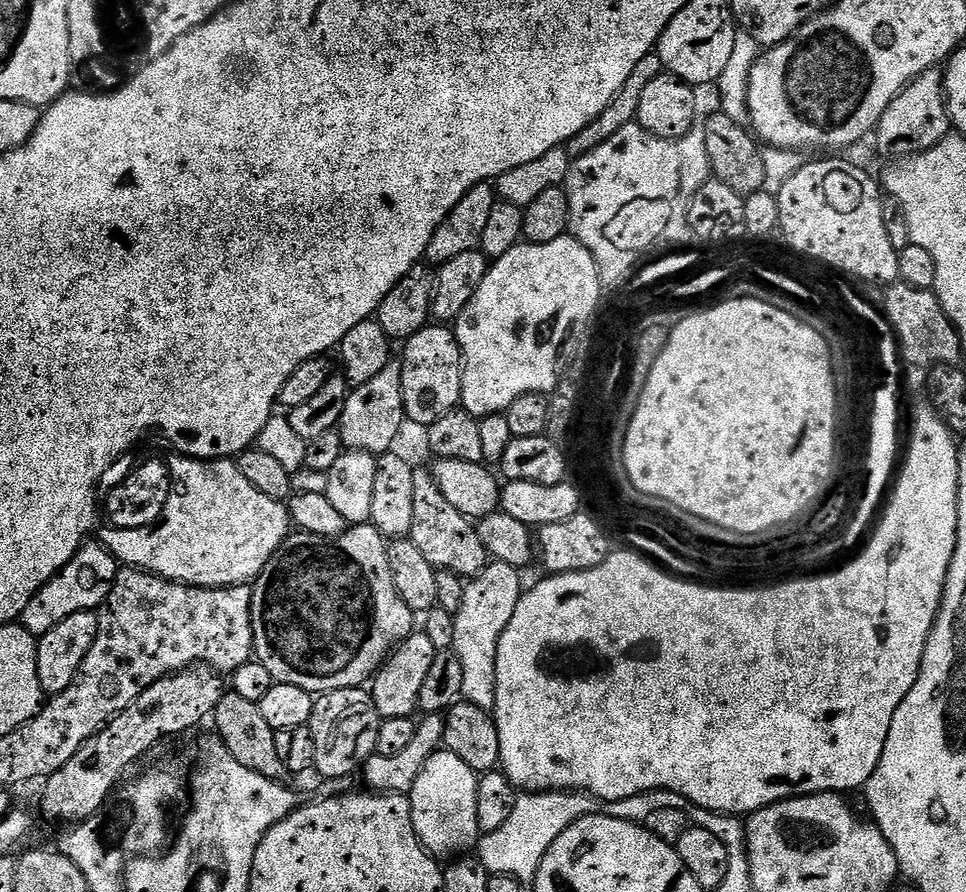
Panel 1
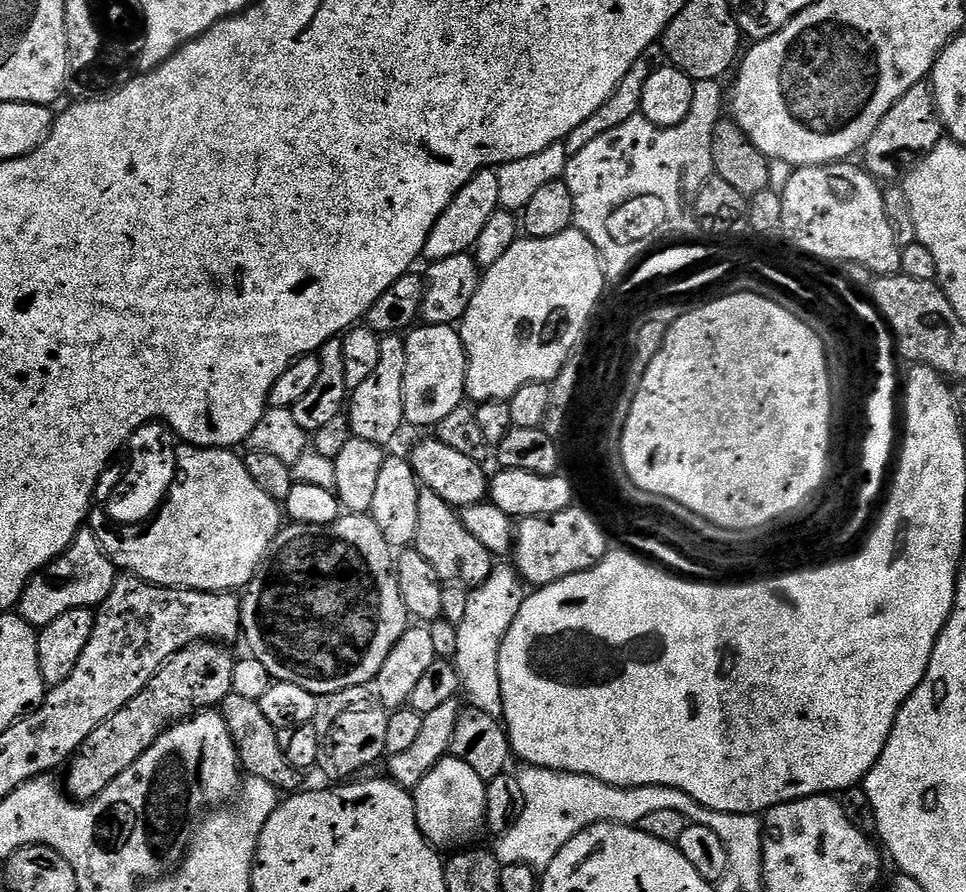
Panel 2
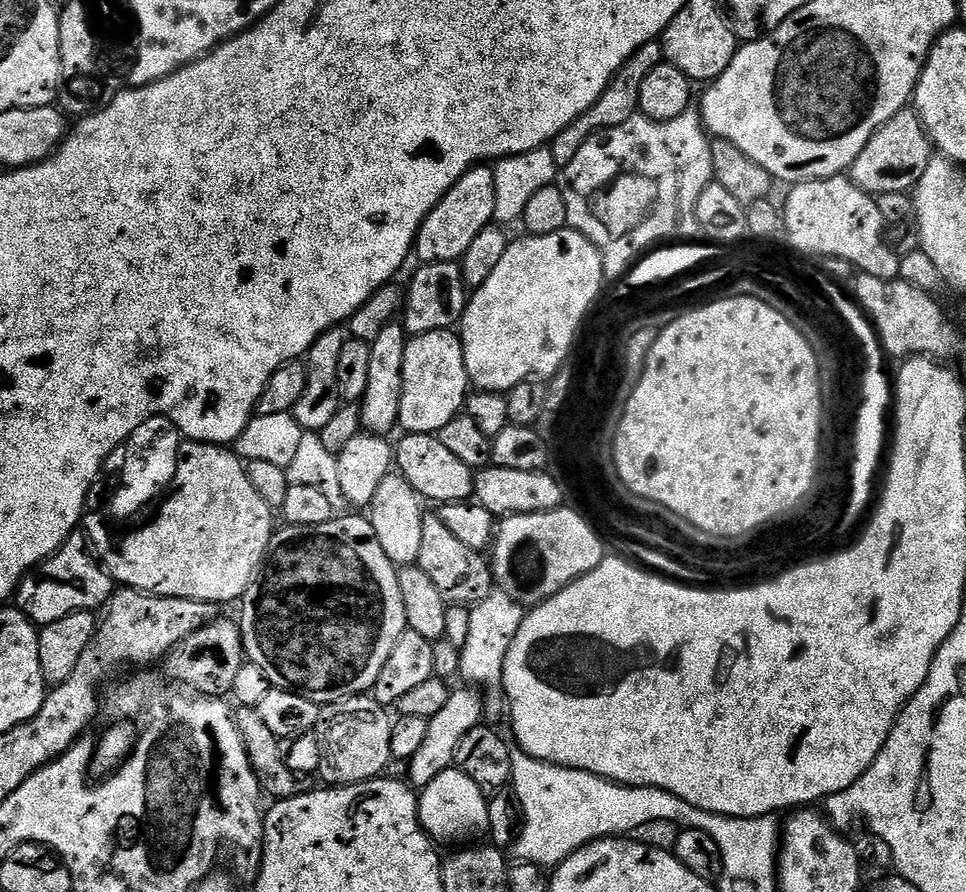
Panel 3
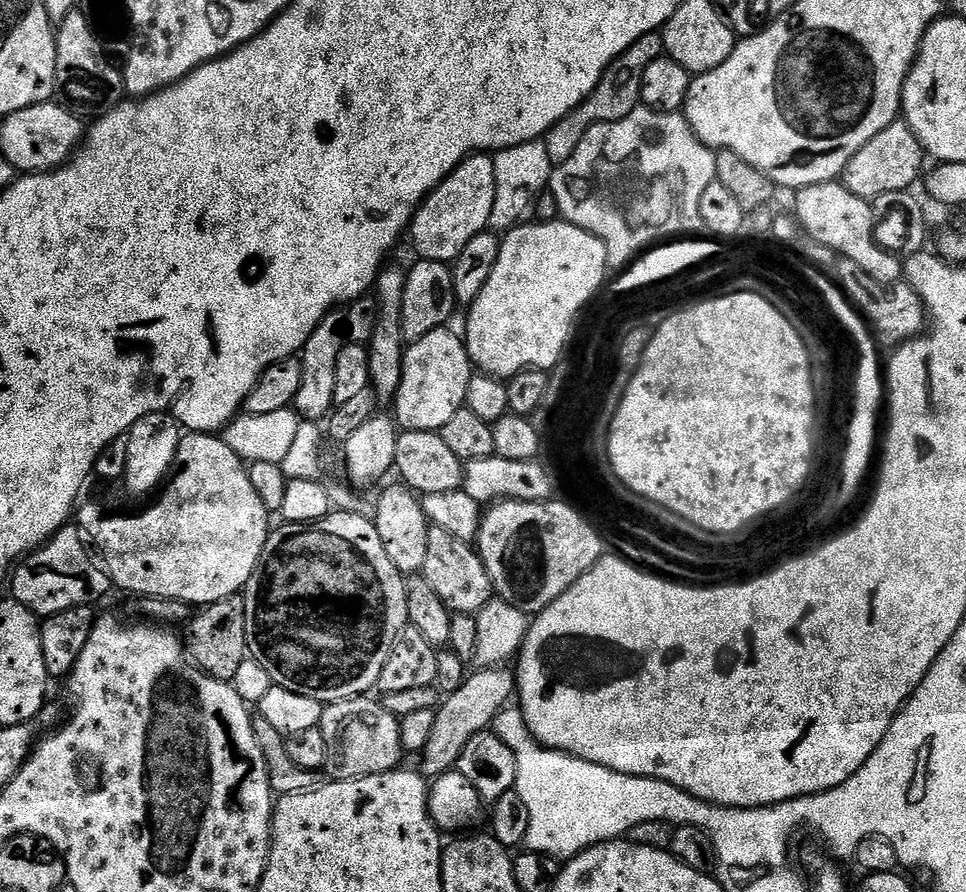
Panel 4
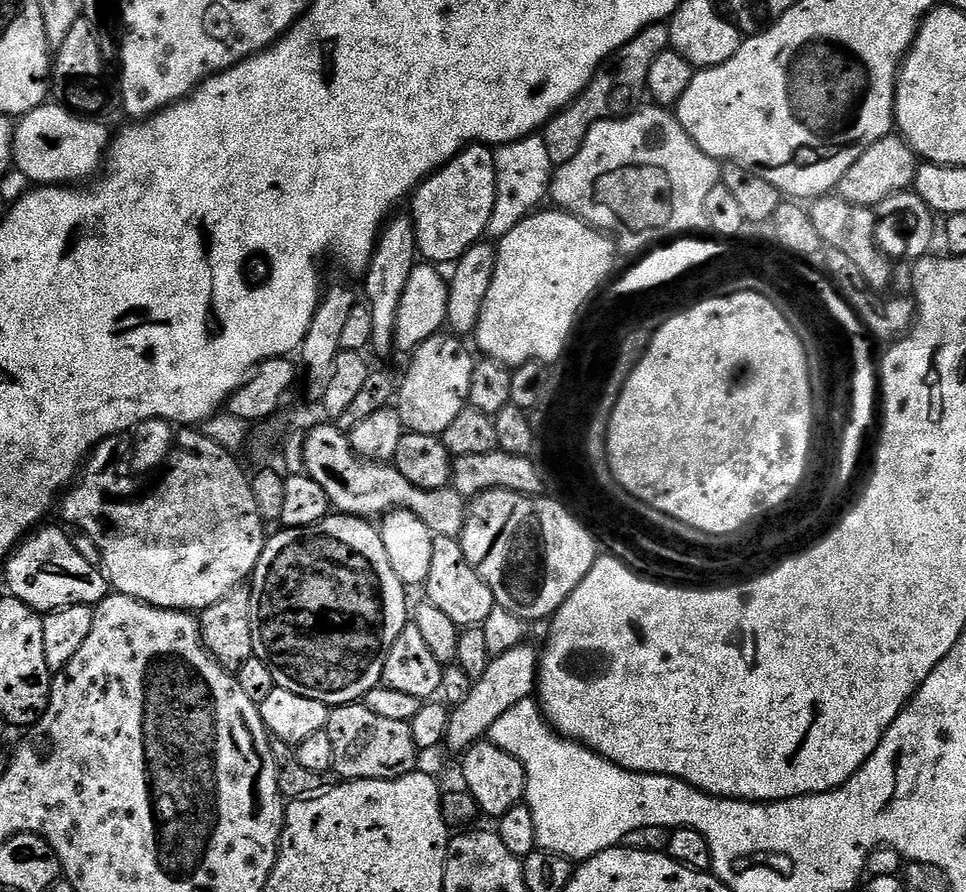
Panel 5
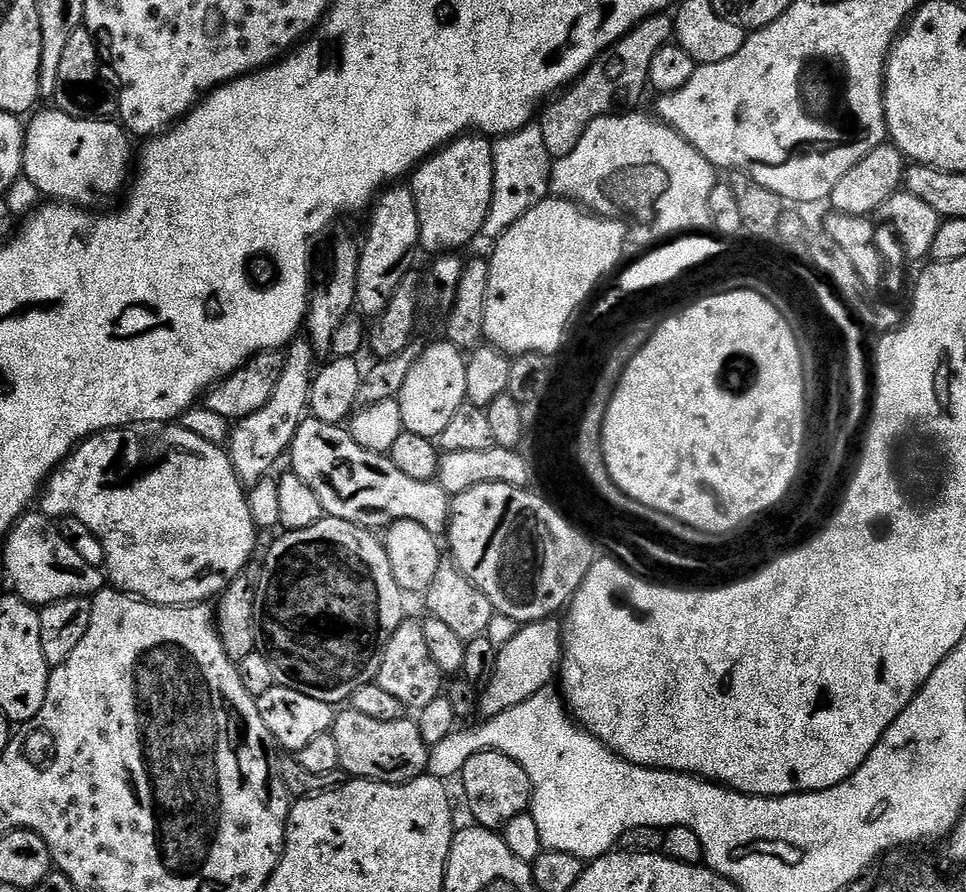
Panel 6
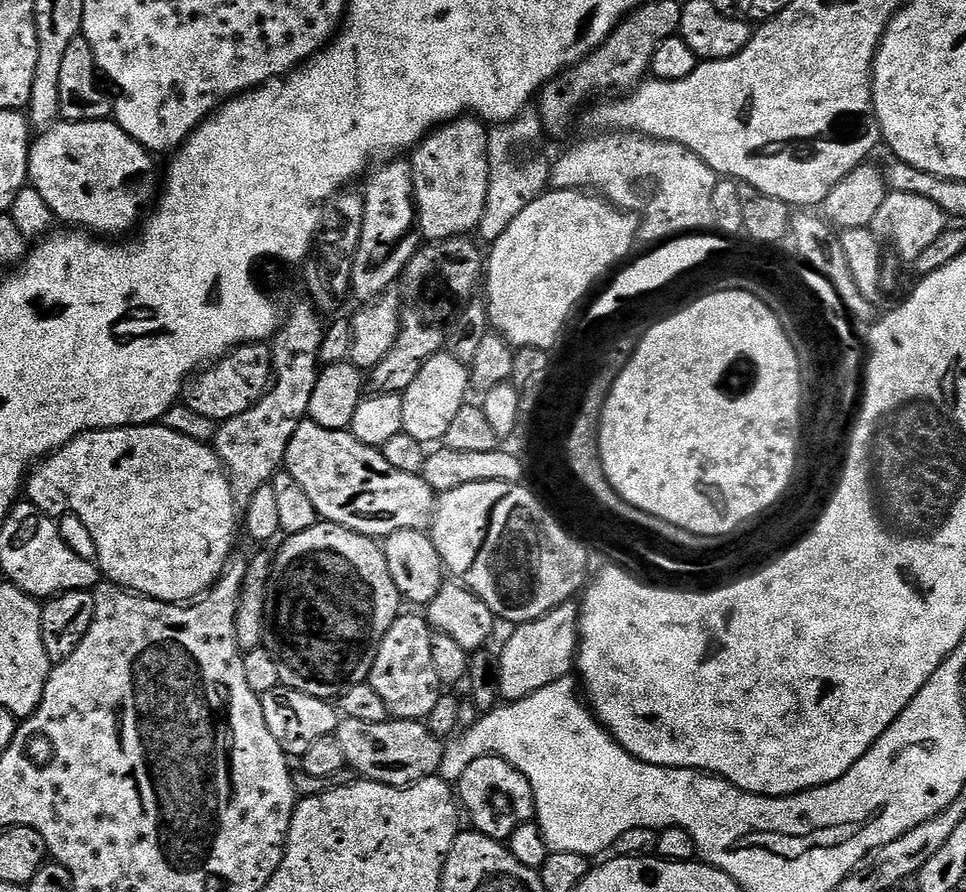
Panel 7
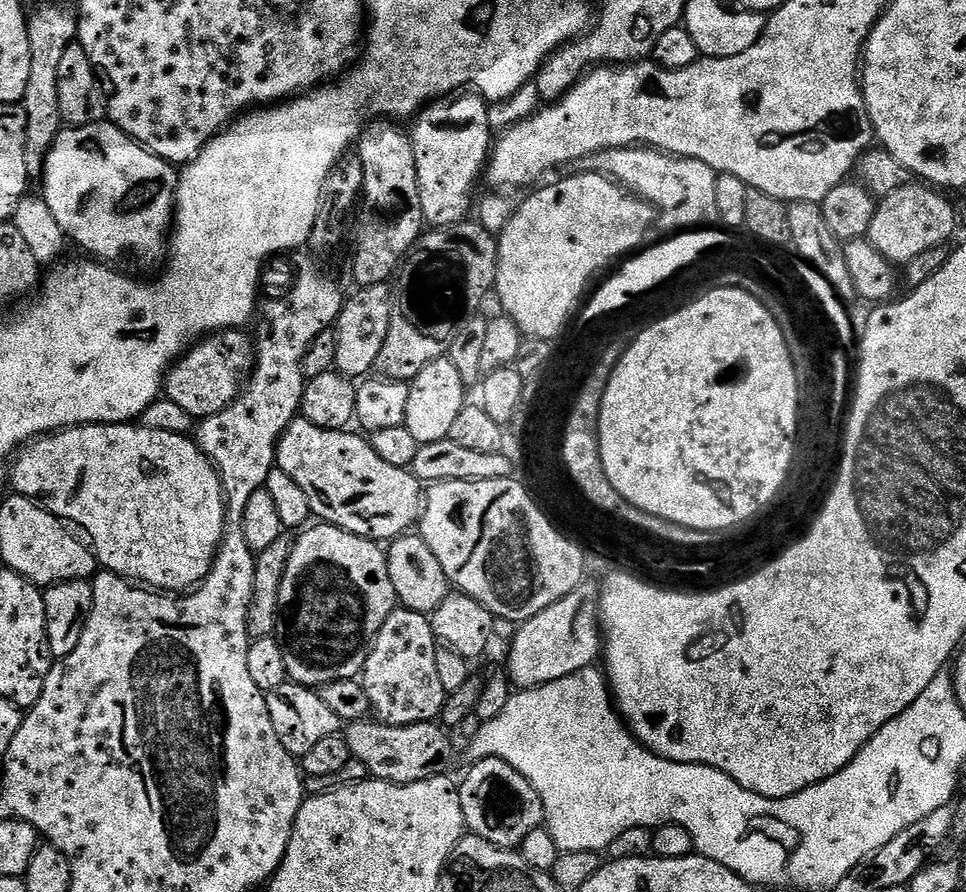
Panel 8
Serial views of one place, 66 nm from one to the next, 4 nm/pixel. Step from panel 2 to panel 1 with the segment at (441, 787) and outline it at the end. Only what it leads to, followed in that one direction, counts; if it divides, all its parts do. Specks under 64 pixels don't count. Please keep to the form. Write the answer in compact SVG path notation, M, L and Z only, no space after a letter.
M440 748L426 760L408 793L411 822L419 842L433 857L454 858L473 849L480 837L477 812L479 775L452 751Z

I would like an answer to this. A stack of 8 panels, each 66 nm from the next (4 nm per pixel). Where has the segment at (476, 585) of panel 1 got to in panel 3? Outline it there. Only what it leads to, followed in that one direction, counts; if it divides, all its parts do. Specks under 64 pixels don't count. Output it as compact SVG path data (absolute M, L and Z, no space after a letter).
M494 588L482 602L471 607L469 637L460 651L459 677L467 685L479 688L484 701L484 720L490 724L498 724L506 716L506 697L504 694L504 664L509 652L510 642L518 627L524 620L523 605L510 598L502 589Z

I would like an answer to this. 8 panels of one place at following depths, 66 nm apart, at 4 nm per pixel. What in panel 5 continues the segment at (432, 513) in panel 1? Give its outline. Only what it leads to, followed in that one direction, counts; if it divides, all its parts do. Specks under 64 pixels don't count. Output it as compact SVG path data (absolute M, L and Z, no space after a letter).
M433 536L430 557L430 574L422 586L427 603L442 610L460 630L481 627L495 610L496 599L490 594L490 586L482 582L476 568L464 561L459 539L454 536Z

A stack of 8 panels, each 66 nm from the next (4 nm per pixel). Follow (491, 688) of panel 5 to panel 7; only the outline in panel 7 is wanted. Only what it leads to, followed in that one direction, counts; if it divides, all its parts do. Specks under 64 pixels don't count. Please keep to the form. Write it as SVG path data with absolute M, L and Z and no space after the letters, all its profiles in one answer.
M575 603L559 604L542 618L516 625L514 636L498 652L500 695L505 701L521 700L542 686L569 675L578 660L580 610Z

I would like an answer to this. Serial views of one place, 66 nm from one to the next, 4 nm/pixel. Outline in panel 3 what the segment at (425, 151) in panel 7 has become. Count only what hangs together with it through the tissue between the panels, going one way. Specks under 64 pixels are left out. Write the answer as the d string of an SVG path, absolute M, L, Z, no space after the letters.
M488 166L470 168L463 178L430 210L416 235L414 256L420 264L458 262L470 250L470 242L494 220L494 174Z

